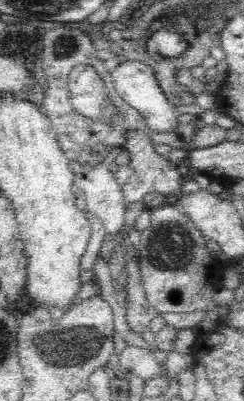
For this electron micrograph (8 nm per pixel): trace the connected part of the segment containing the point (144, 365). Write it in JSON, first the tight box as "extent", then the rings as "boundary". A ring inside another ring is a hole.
{"extent":[118,345,165,382],"boundary":[[[128,345],[119,356],[118,363],[131,370],[131,374],[142,378],[144,382],[165,374],[157,354],[142,347]]]}

